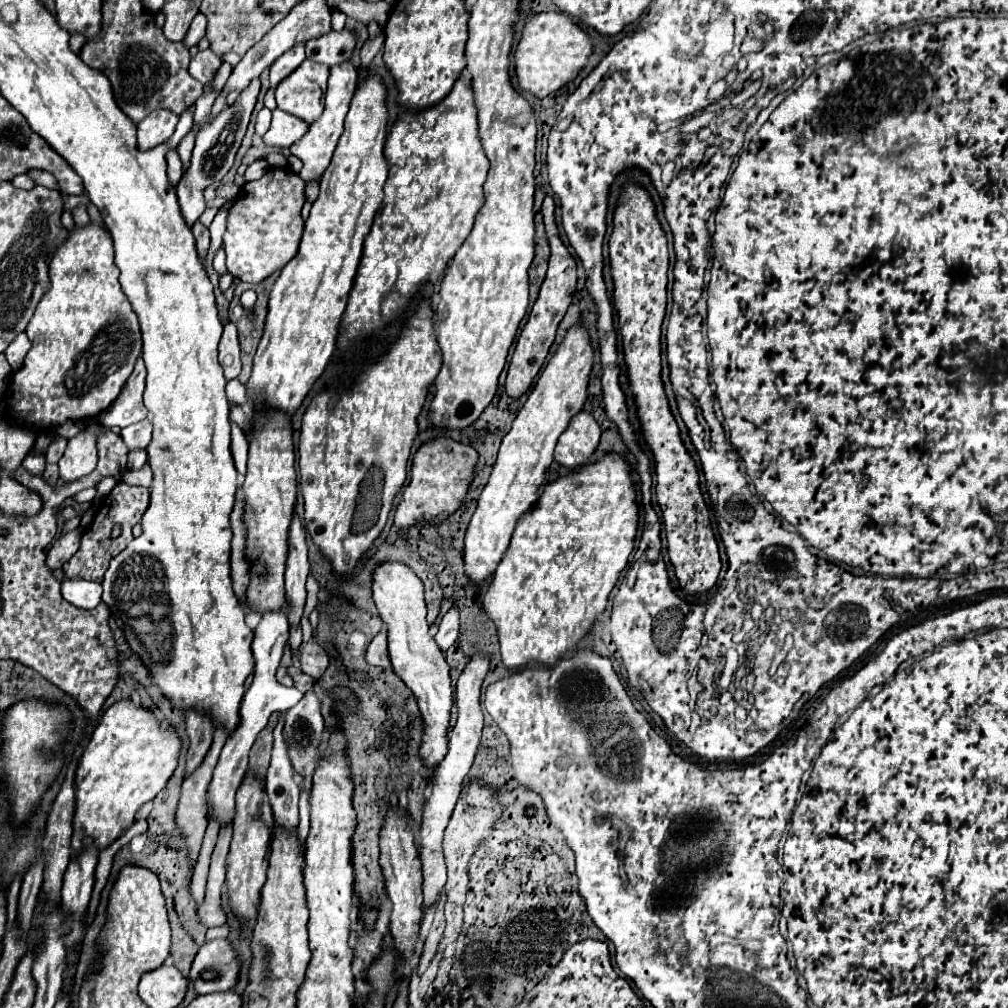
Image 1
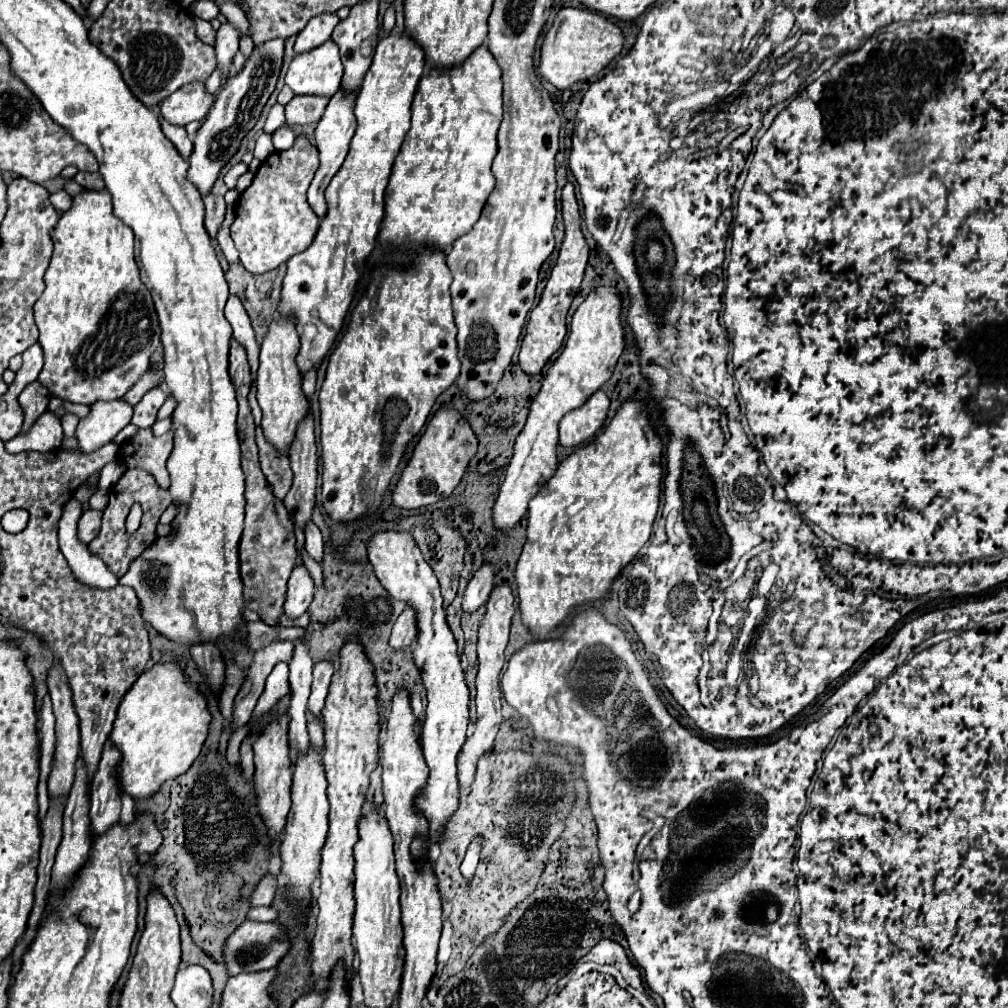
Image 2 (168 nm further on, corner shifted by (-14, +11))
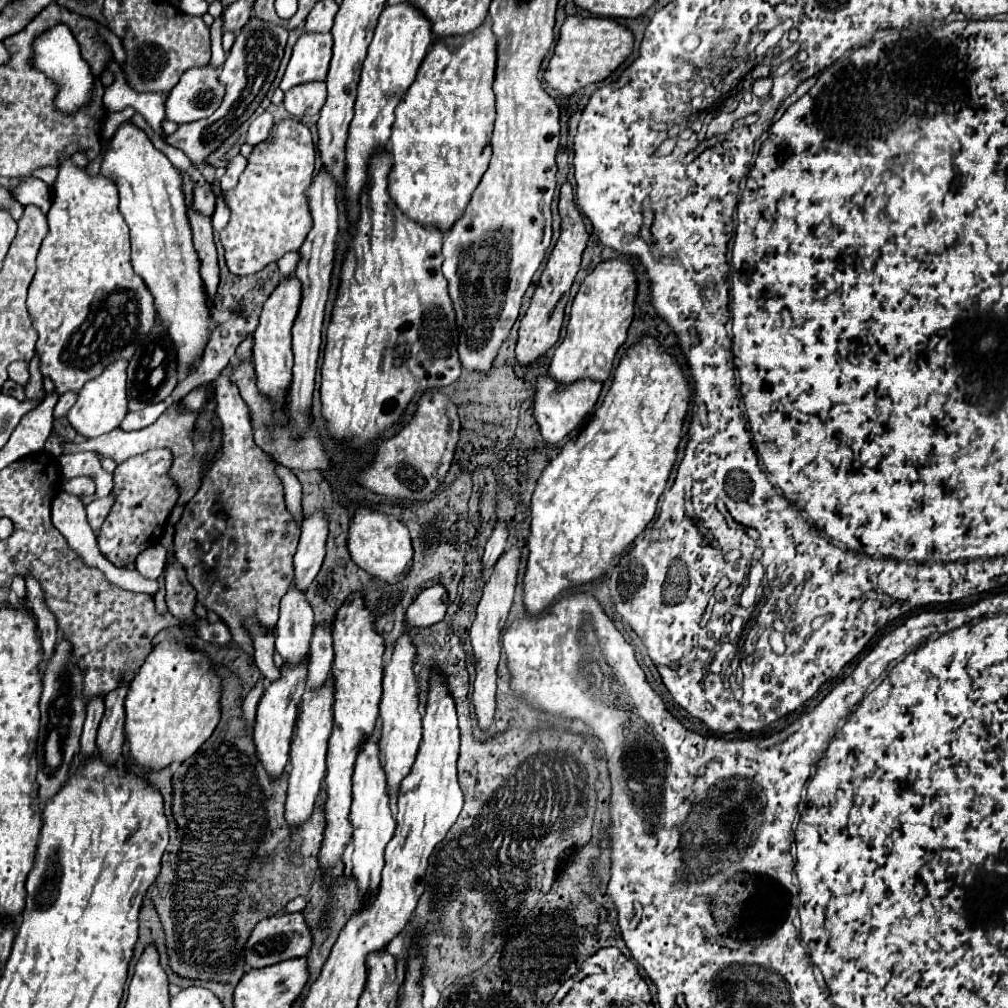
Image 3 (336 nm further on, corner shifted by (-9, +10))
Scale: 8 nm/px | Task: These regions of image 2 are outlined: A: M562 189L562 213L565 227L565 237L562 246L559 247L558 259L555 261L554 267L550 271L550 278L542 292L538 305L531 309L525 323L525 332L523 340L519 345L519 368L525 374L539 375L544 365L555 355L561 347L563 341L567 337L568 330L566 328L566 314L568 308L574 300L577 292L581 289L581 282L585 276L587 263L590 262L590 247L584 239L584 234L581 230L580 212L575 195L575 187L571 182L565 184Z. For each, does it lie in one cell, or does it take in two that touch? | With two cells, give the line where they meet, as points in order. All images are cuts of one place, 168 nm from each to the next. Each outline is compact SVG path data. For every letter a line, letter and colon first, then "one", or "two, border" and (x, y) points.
A: one

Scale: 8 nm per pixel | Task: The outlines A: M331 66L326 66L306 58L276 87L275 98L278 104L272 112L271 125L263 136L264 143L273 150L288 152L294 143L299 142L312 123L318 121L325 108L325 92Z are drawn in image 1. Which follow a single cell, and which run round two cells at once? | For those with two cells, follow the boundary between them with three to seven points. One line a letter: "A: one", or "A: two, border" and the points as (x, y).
A: two, border (276, 108), (298, 116), (309, 125)

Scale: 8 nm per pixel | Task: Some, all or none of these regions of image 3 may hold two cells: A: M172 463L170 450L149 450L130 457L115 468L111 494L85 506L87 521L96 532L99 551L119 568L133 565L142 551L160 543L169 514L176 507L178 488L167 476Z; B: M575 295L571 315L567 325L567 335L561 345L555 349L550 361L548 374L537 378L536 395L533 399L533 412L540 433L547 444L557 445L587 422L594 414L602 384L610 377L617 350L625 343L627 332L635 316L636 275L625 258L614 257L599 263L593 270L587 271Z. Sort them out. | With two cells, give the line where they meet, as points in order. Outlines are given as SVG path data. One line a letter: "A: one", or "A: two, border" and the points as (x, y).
A: two, border (111, 494), (113, 503), (97, 532)
B: two, border (548, 373), (559, 391), (578, 379), (592, 379), (602, 383)

